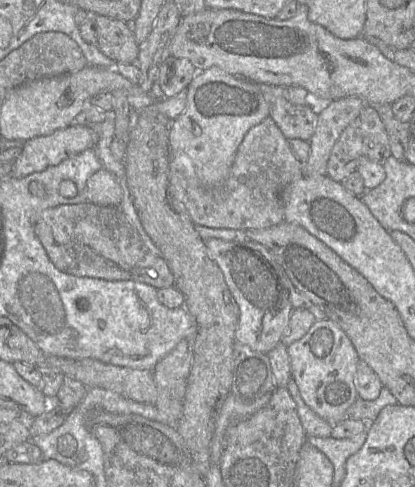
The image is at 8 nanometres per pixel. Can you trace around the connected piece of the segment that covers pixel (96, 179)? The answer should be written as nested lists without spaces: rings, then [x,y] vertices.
[[[105,168],[90,176],[85,187],[85,201],[101,206],[119,207],[122,190],[115,176]]]

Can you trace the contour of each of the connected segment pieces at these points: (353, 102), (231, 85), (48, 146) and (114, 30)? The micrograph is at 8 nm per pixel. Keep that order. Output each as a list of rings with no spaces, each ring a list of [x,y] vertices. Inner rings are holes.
[[[347,97],[331,102],[320,112],[315,132],[309,141],[310,152],[304,164],[304,175],[326,175],[333,146],[366,105],[358,97]]]
[[[218,67],[198,71],[187,87],[186,108],[170,123],[169,162],[186,177],[197,177],[209,188],[227,179],[237,149],[246,133],[269,117],[270,106],[259,84],[233,76]]]
[[[75,124],[49,135],[26,140],[9,176],[24,177],[48,166],[58,165],[69,157],[92,149],[97,140],[97,133],[91,127]]]
[[[91,14],[96,21],[99,50],[115,63],[134,64],[140,53],[131,23],[97,14]]]

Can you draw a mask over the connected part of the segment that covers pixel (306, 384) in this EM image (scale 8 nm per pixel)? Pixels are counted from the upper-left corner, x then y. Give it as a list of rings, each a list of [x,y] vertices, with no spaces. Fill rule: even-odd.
[[[316,321],[299,340],[287,347],[292,378],[296,382],[305,404],[328,423],[335,425],[345,419],[346,411],[358,399],[355,375],[359,357],[347,334],[333,321]]]

